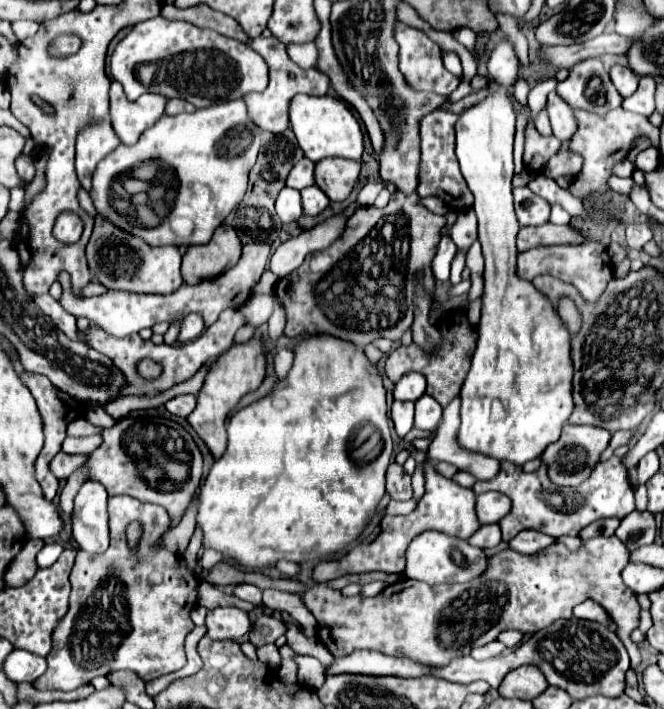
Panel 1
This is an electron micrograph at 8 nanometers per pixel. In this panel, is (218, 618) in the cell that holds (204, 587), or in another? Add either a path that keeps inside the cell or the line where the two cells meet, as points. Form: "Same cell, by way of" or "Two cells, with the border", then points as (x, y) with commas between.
Two cells, with the border (209, 610), (213, 610), (217, 607), (222, 606), (235, 606), (249, 612)

